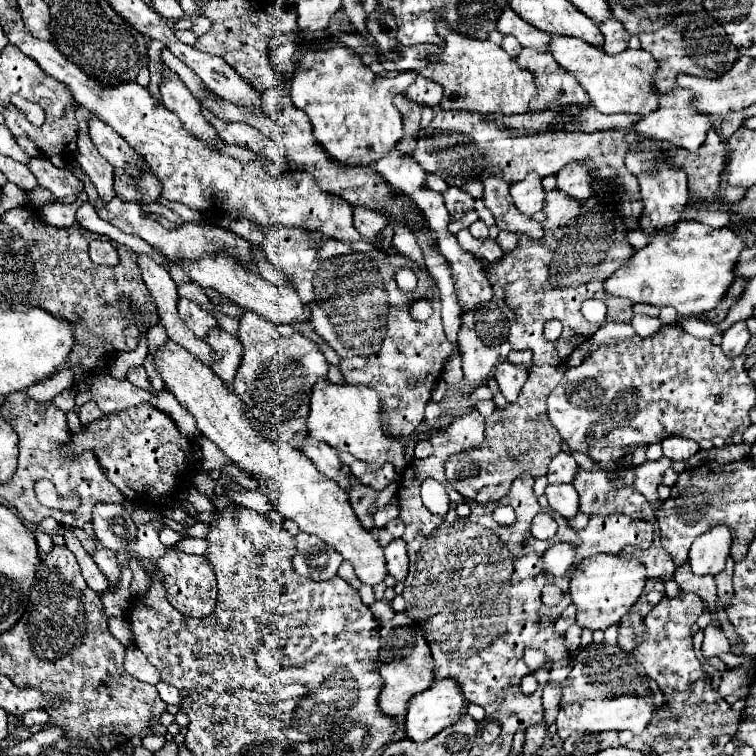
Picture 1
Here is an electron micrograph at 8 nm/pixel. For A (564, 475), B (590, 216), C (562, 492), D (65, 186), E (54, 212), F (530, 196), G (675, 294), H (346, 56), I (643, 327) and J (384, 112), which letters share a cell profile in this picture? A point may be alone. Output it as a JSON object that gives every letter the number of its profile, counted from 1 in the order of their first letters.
{"A":1,"B":2,"C":3,"D":4,"E":5,"F":6,"G":7,"H":8,"I":9,"J":8}

